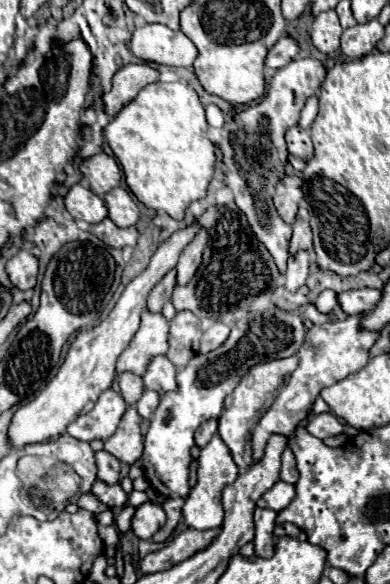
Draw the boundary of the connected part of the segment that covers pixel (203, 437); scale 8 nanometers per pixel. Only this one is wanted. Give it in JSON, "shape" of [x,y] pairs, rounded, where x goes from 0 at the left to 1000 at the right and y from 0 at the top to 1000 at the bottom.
{"shape":[[[533,724],[533,731],[508,731],[508,738],[503,738],[503,762],[523,765],[544,752],[549,741],[554,741],[554,724]]]}

